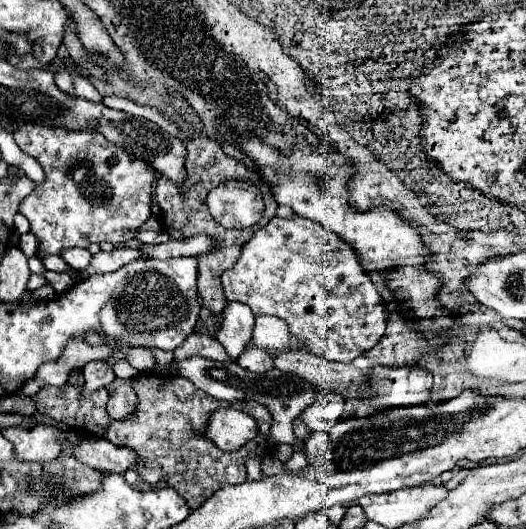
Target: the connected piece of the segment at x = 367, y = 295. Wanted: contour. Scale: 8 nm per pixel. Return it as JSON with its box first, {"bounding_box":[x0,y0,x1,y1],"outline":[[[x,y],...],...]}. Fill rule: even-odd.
{"bounding_box":[221,217,385,363],"outline":[[[273,217],[263,229],[255,231],[249,243],[243,245],[239,261],[227,269],[221,279],[227,301],[245,303],[255,315],[275,315],[285,319],[291,335],[307,341],[309,351],[323,359],[351,363],[357,355],[371,349],[385,333],[383,297],[361,269],[353,247],[311,219]]]}

